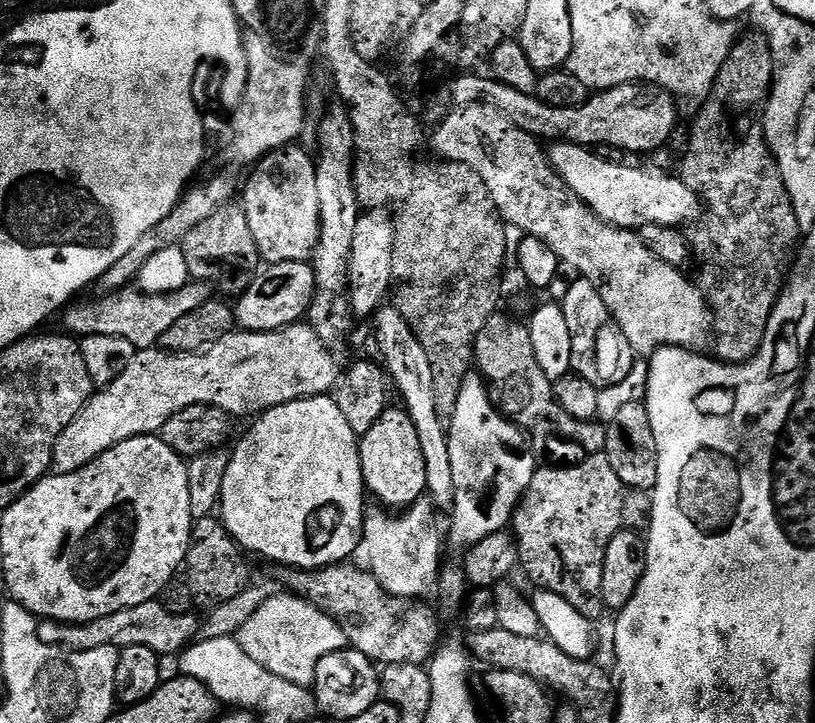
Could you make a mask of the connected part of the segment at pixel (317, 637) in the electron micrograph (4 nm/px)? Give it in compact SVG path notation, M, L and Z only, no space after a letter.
M295 594L272 596L262 602L262 606L251 615L250 622L240 628L238 639L254 662L303 688L315 685L318 662L322 662L322 658L349 647L348 635L336 617Z

